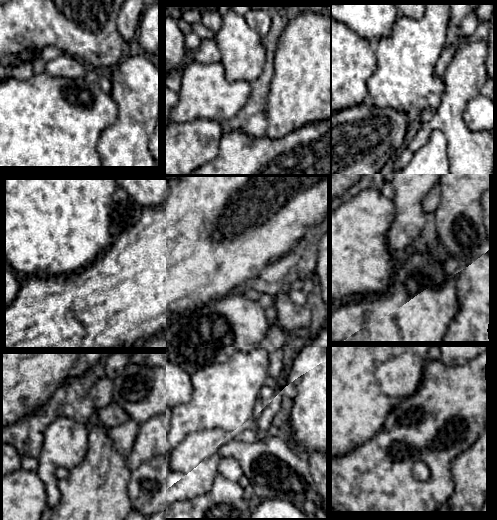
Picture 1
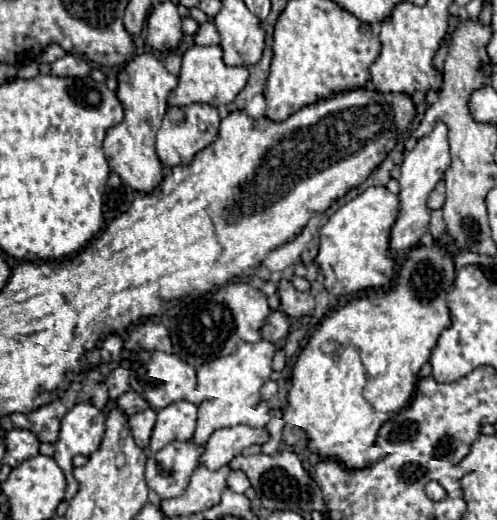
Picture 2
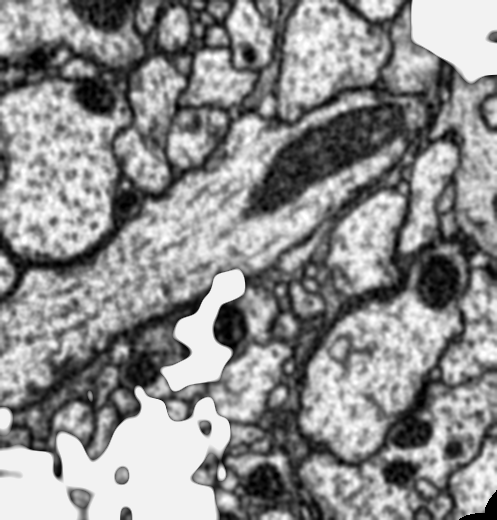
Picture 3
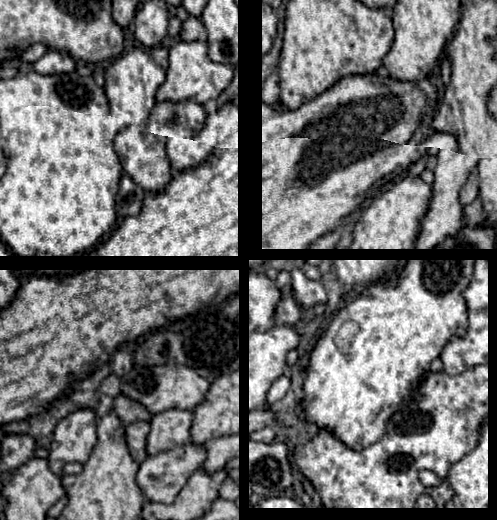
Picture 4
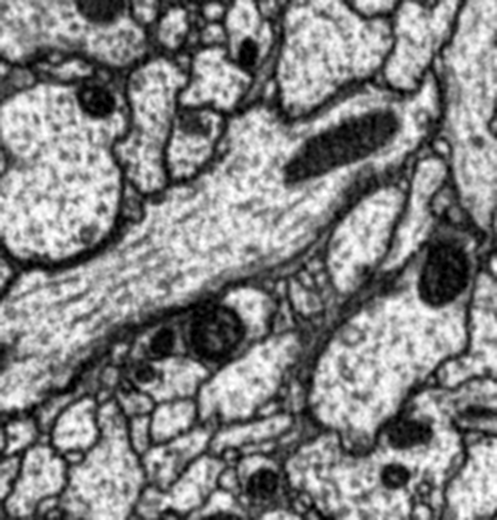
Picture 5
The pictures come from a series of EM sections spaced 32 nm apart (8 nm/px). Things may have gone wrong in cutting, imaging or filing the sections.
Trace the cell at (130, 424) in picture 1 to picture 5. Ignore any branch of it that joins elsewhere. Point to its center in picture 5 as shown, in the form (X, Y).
(140, 438)

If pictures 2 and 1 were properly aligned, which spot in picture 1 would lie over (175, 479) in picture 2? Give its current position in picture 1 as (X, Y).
(159, 491)

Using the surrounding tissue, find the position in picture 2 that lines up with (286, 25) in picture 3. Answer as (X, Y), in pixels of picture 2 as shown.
(276, 23)

